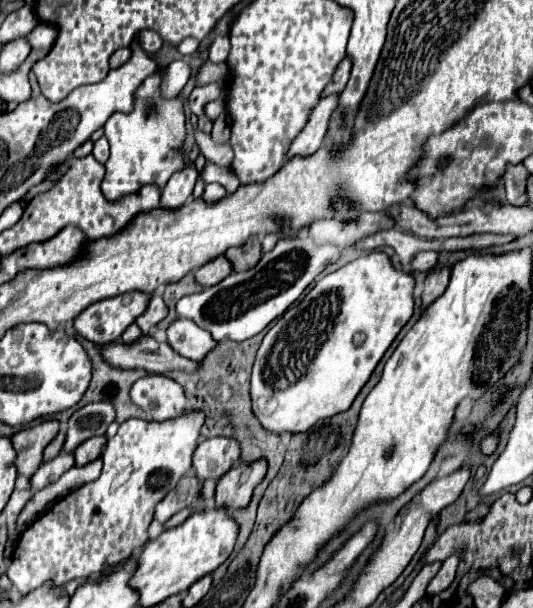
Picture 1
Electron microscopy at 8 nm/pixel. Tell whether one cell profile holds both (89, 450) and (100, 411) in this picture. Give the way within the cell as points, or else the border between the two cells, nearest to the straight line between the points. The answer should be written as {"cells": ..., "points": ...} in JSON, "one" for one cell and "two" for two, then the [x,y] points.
{"cells":"two","points":[[74,453],[74,451],[79,447],[79,444],[82,444],[83,442],[85,442],[85,440],[105,435]]}

